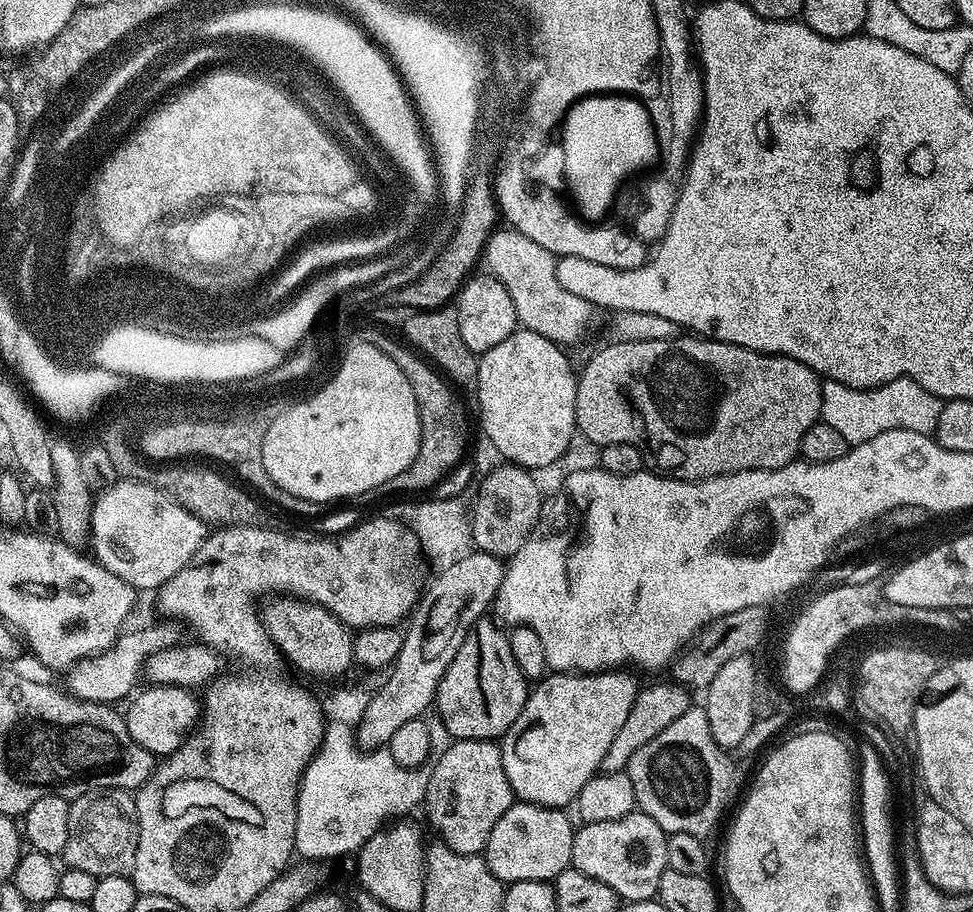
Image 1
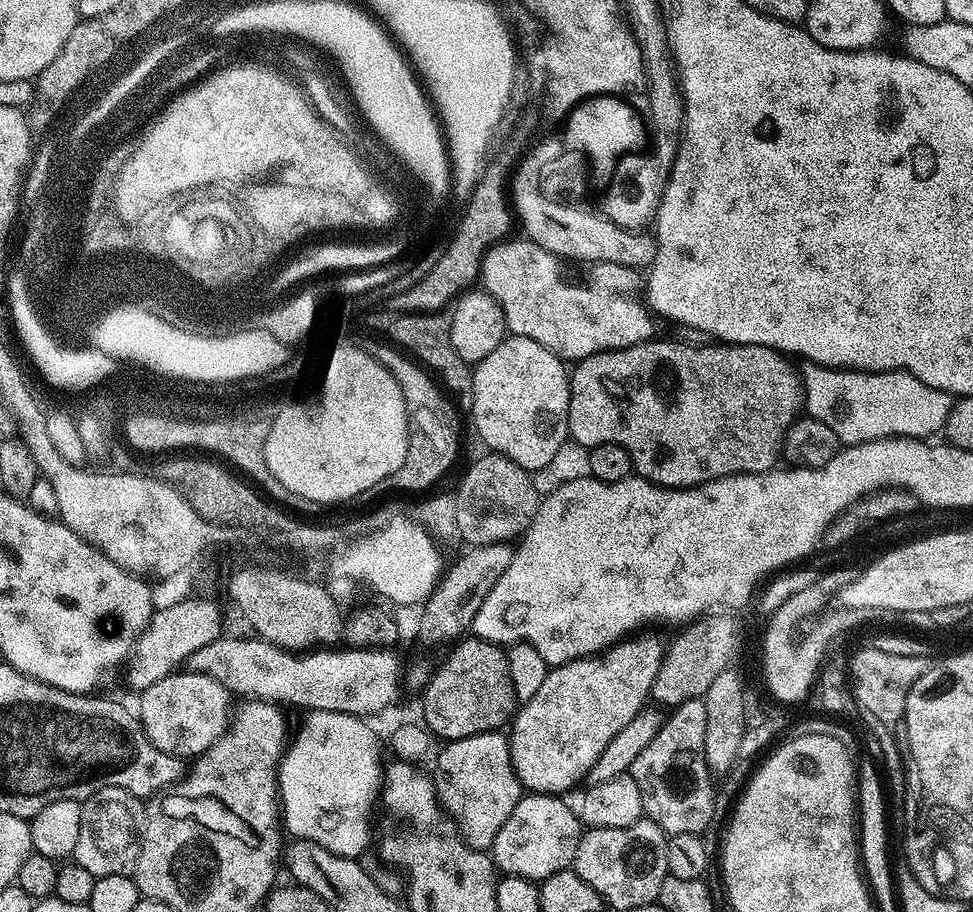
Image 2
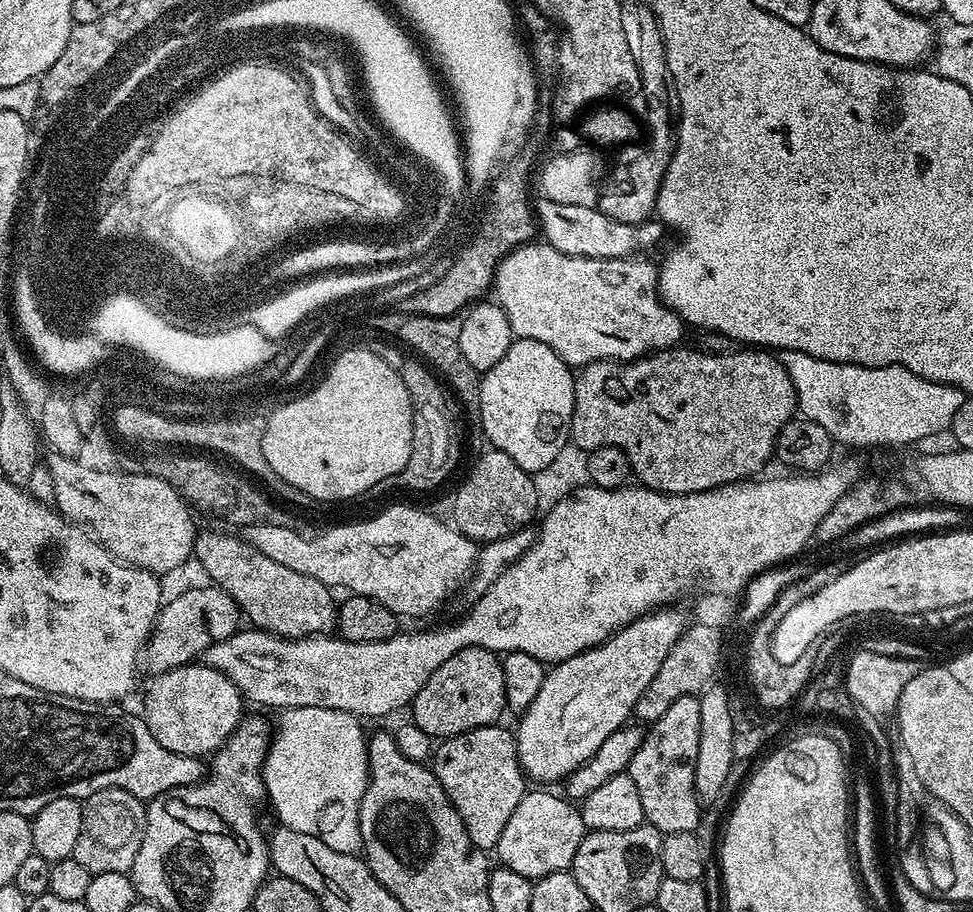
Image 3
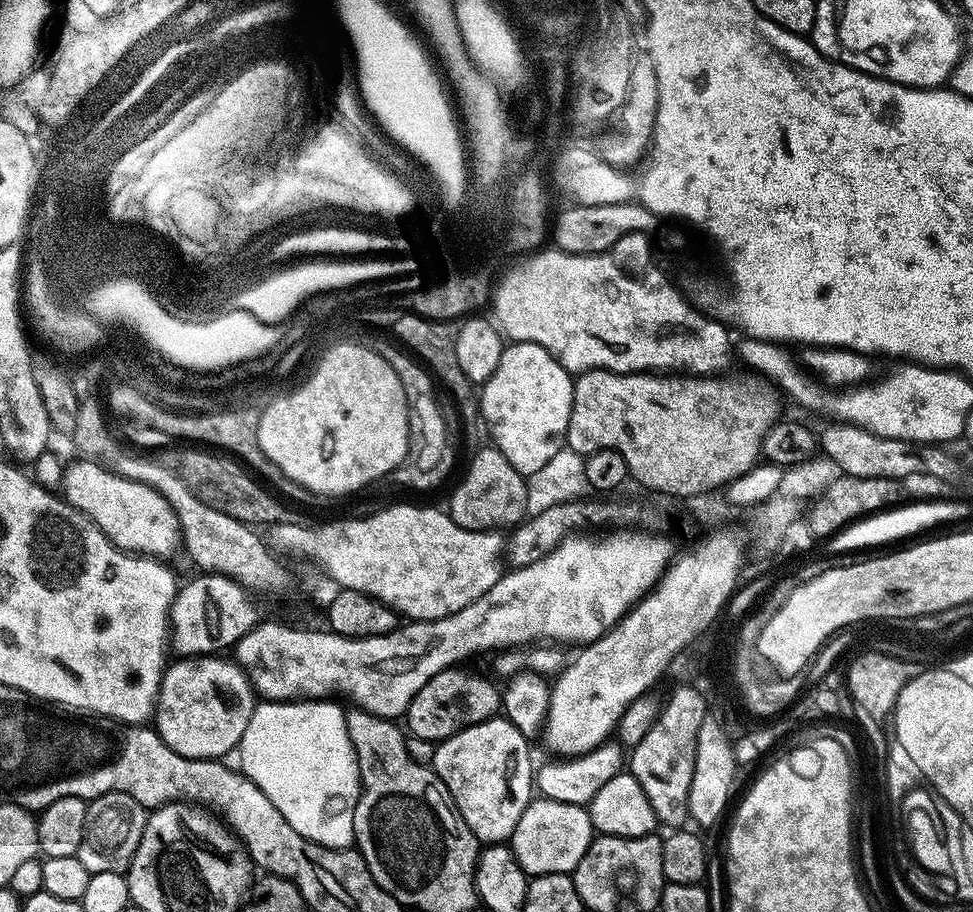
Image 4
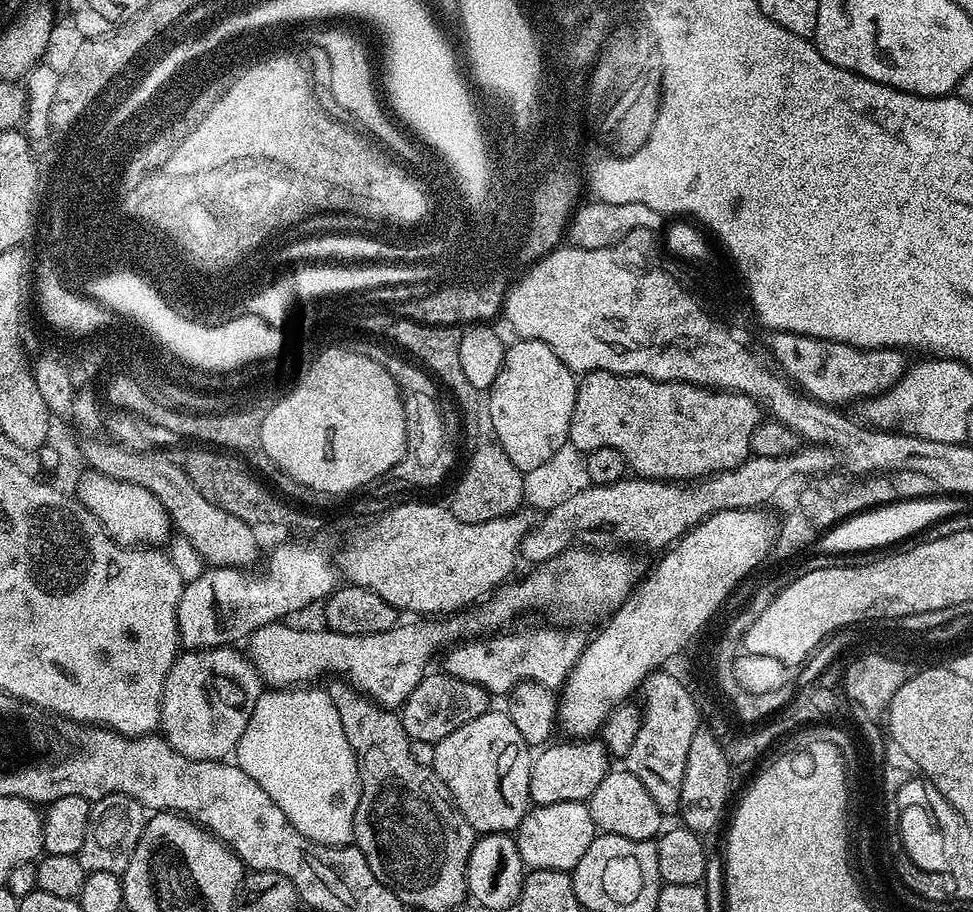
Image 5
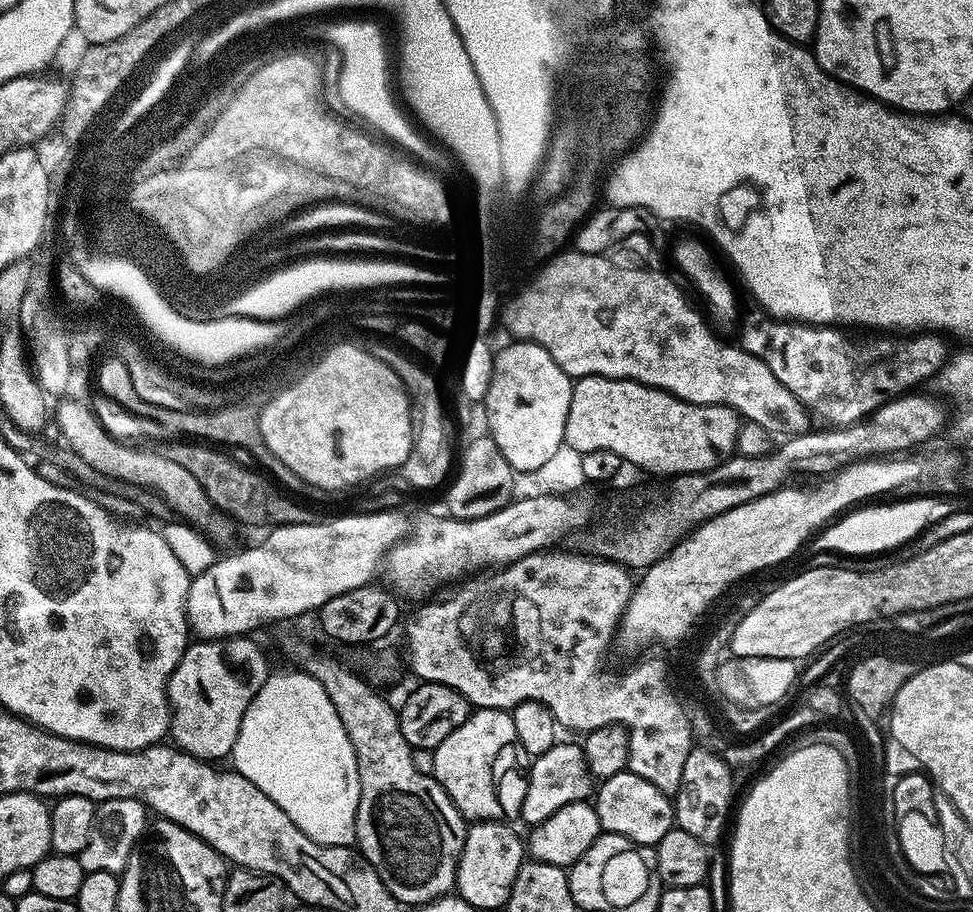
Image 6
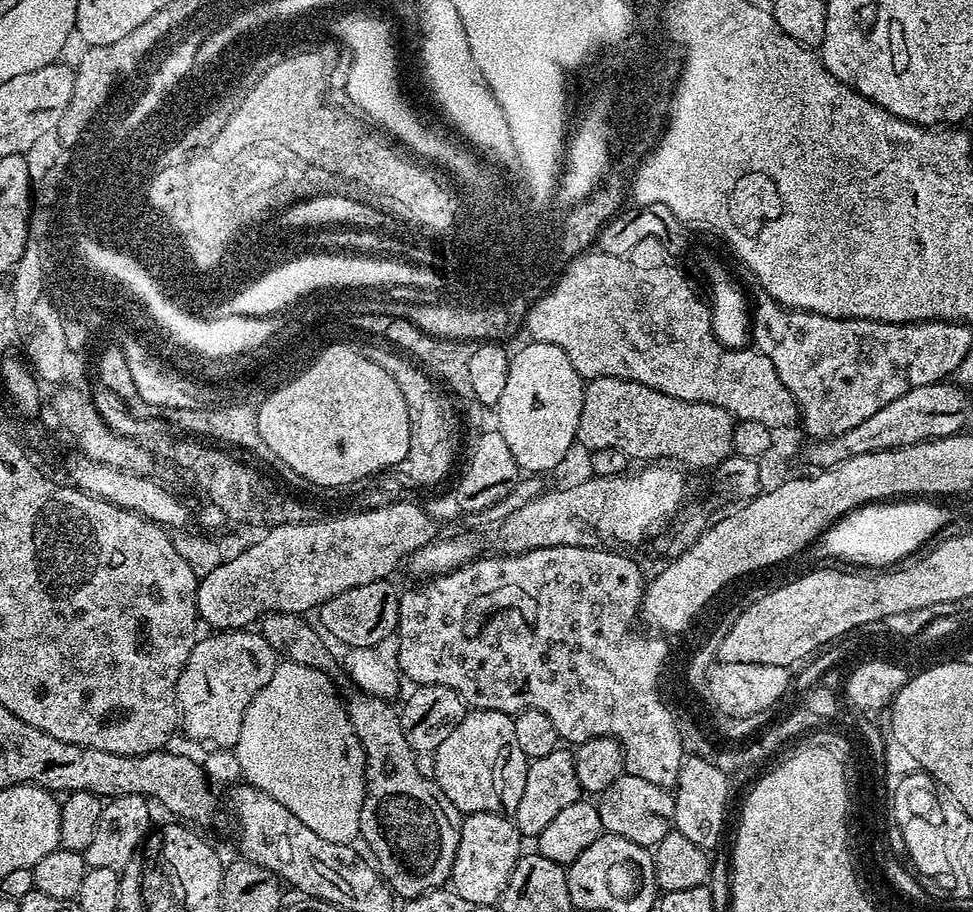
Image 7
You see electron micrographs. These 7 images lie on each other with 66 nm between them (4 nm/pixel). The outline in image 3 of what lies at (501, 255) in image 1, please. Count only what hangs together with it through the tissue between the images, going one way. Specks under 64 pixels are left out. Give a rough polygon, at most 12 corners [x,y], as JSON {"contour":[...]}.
{"contour":[[545,242],[495,267],[513,337],[569,366],[675,348],[652,264]]}

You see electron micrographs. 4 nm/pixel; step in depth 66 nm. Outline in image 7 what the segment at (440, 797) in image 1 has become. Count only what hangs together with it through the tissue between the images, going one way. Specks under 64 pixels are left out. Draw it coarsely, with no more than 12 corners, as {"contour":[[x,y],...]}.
{"contour":[[469,711],[438,746],[457,812],[515,814],[529,758],[514,719]]}

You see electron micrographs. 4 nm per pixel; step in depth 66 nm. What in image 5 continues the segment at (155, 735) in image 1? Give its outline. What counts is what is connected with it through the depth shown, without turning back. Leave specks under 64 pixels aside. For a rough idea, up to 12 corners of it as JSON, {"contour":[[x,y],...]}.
{"contour":[[225,646],[183,651],[160,728],[183,757],[235,751],[264,686]]}

